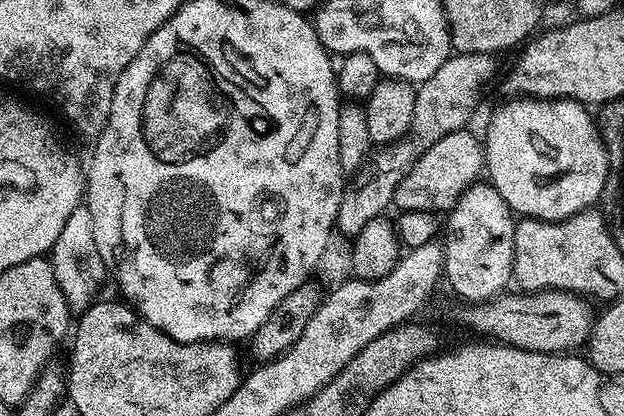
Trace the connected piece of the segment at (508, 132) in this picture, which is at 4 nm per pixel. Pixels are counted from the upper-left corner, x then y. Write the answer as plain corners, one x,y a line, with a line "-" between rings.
512,98
492,116
488,137
483,137
487,179
502,194
517,217
530,220
565,220
599,205
608,174
607,151
593,113
576,100

